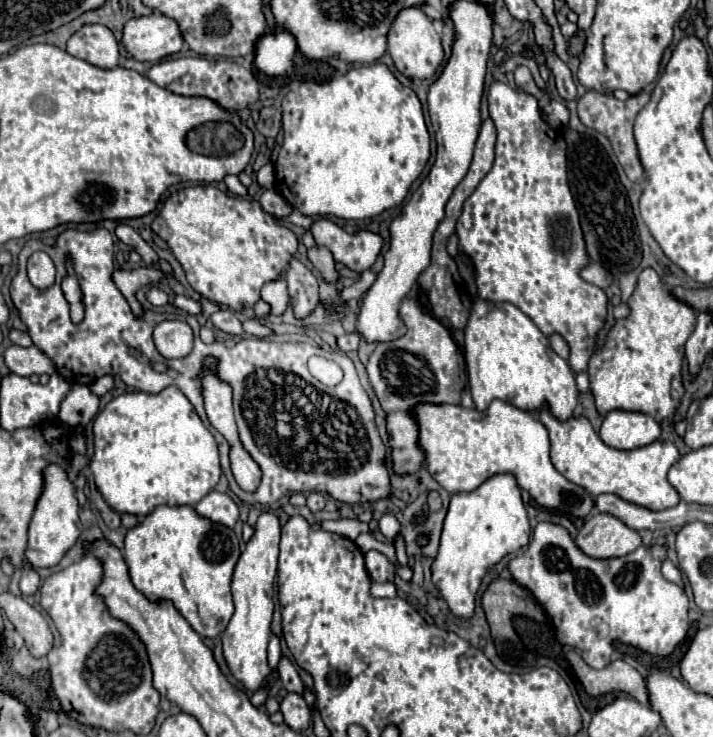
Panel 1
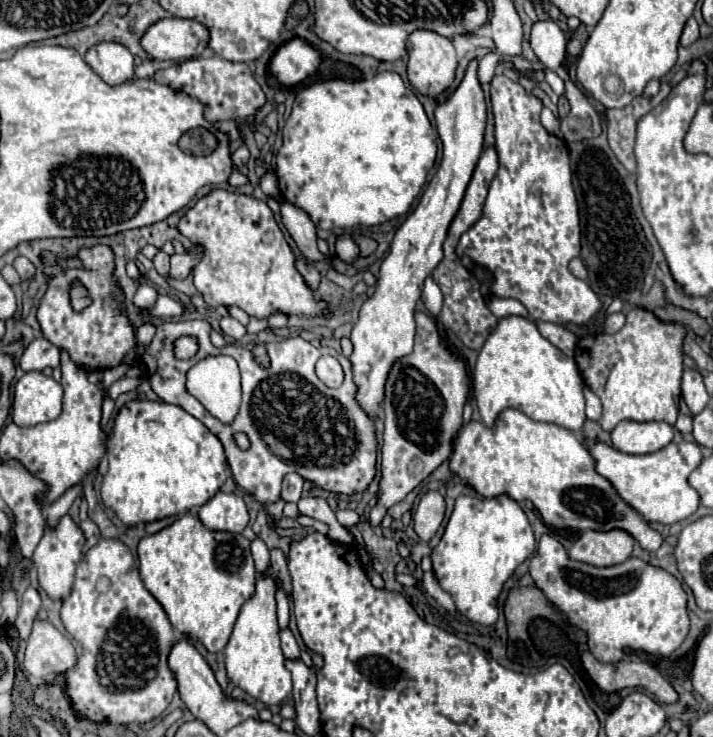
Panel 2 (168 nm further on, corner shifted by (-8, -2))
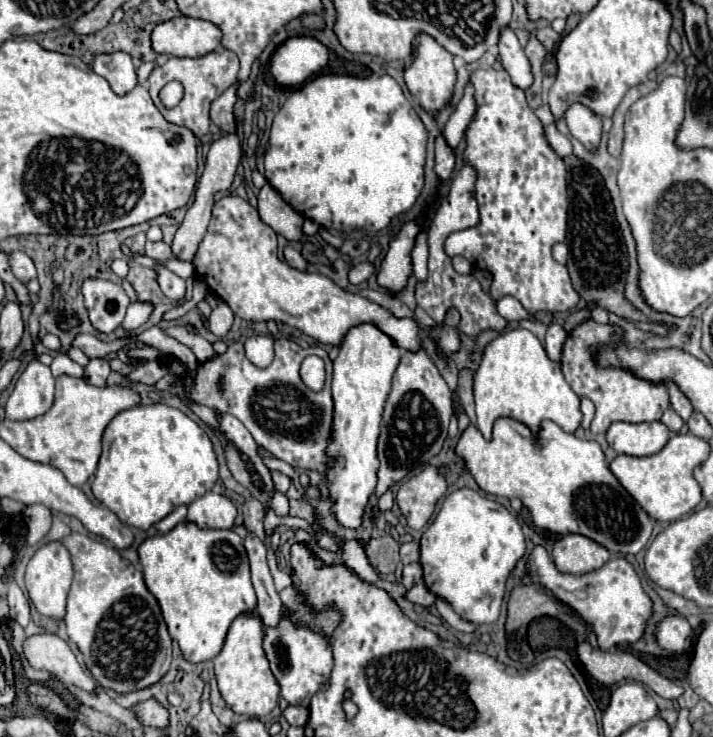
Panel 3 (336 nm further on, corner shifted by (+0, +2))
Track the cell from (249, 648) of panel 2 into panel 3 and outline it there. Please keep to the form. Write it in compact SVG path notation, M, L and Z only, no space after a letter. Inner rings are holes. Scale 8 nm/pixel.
M257 613L239 615L233 621L225 645L213 659L213 665L219 693L231 711L259 719L273 711L279 697L279 685L275 685L275 677L271 677L267 657L263 657L263 625Z

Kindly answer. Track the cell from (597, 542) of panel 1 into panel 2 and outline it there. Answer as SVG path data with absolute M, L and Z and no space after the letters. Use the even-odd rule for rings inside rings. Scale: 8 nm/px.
M625 529L611 531L583 531L583 535L569 549L569 557L597 567L623 563L633 555L635 539Z

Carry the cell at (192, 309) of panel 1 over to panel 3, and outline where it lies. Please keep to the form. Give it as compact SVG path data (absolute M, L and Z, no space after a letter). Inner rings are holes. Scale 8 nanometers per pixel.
M143 301L131 303L129 309L127 309L127 315L125 315L123 323L121 323L121 327L123 327L125 331L135 331L135 329L139 329L139 327L149 319L151 311L153 311L153 305L151 305L151 303L143 303Z

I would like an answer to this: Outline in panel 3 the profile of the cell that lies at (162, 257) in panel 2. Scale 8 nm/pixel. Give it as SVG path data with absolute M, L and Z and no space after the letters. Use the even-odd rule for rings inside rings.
M155 267L159 271L159 285L163 289L163 293L175 301L181 303L185 299L185 281L181 277L177 277L173 271L169 271L167 267Z

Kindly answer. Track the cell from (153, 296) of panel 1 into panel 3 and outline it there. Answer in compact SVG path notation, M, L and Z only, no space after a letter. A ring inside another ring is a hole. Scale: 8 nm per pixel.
M83 279L81 293L85 297L91 325L101 333L111 333L115 329L111 323L121 323L125 309L131 303L121 285L105 279Z

